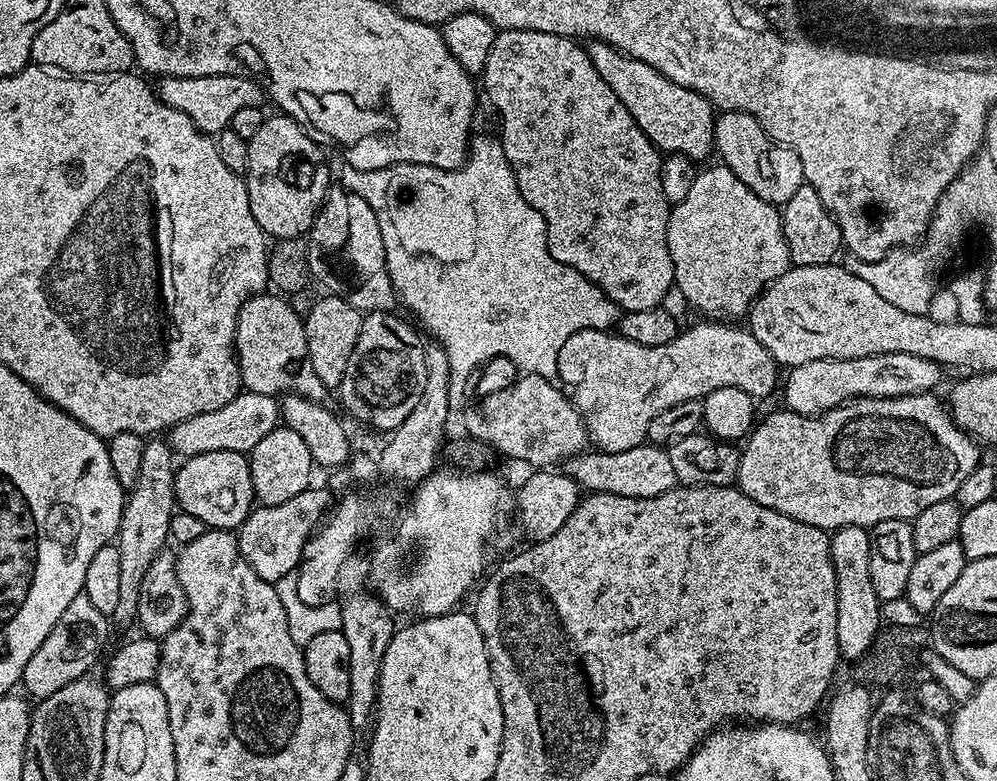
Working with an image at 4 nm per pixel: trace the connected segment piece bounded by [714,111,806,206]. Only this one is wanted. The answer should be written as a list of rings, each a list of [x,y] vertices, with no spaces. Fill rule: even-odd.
[[[721,111],[716,117],[716,143],[715,151],[720,152],[723,167],[730,169],[735,176],[758,198],[766,202],[783,206],[806,181],[802,162],[793,148],[787,148],[785,144],[777,144],[775,140],[766,134],[766,130],[755,120],[749,112]]]

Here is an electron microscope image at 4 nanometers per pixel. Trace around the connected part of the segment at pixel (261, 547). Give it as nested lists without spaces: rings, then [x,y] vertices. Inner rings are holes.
[[[310,486],[302,490],[302,494],[290,498],[290,502],[282,502],[282,506],[253,507],[240,525],[240,553],[244,555],[246,562],[250,562],[258,578],[275,582],[284,576],[293,575],[299,569],[300,561],[304,558],[304,548],[321,527],[334,504],[334,499],[326,489],[316,487]]]

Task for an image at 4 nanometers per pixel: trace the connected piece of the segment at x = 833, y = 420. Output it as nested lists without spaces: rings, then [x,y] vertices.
[[[923,392],[913,396],[895,396],[894,398],[861,396],[849,400],[846,404],[839,404],[838,407],[832,408],[828,412],[821,412],[819,416],[803,416],[797,412],[781,410],[781,412],[770,413],[764,421],[762,420],[753,427],[740,454],[740,475],[738,477],[740,491],[745,492],[751,500],[762,506],[770,506],[798,522],[806,522],[810,526],[818,526],[825,530],[844,528],[848,524],[871,530],[878,522],[887,520],[910,522],[915,516],[922,514],[922,510],[926,510],[926,506],[934,506],[934,502],[953,499],[959,493],[962,482],[966,482],[966,474],[970,474],[974,467],[973,437],[954,423],[951,415],[946,411],[945,401],[941,397],[939,400],[932,392]]]

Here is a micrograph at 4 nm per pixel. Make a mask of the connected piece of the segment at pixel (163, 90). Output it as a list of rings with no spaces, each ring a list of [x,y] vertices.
[[[237,74],[234,76],[199,76],[198,78],[182,78],[181,76],[166,76],[159,81],[158,95],[165,104],[171,108],[182,110],[184,114],[190,117],[195,124],[200,127],[201,132],[209,134],[218,134],[226,127],[229,127],[234,118],[234,114],[238,114],[238,110],[242,110],[242,106],[261,107],[266,100],[266,92],[263,87],[260,88],[256,84],[257,81],[248,74]]]

